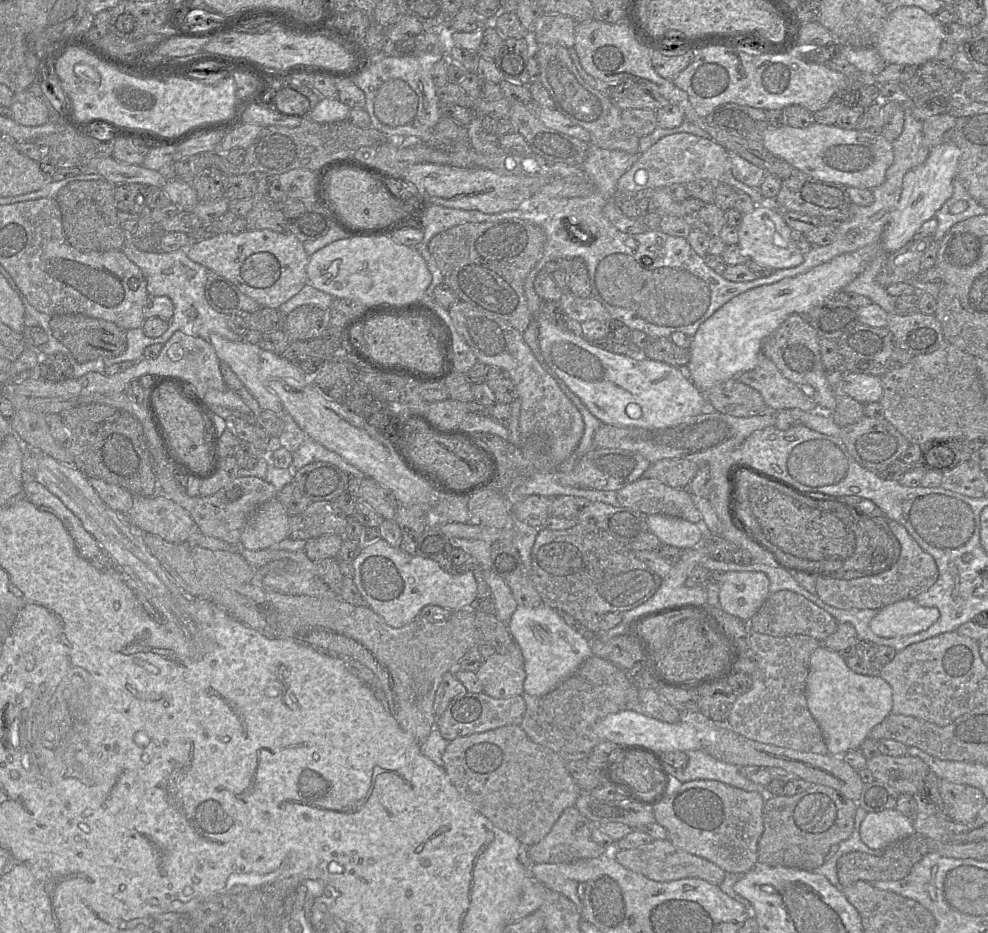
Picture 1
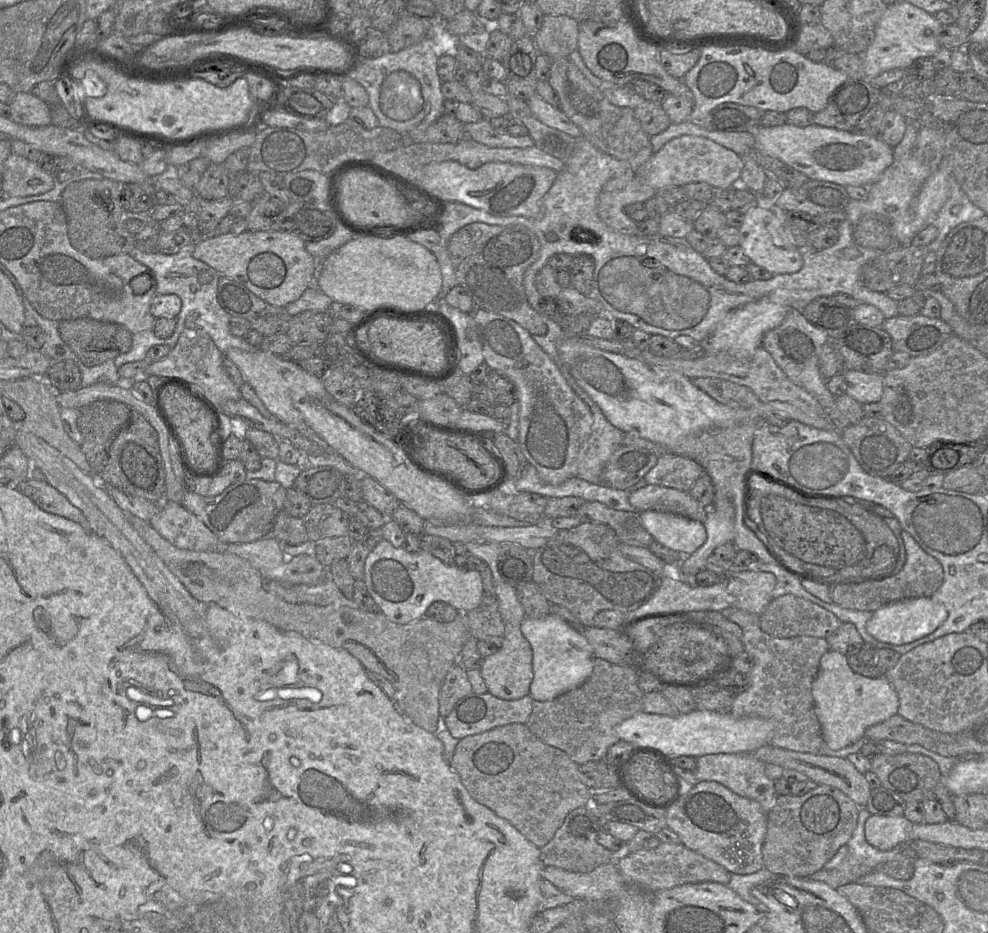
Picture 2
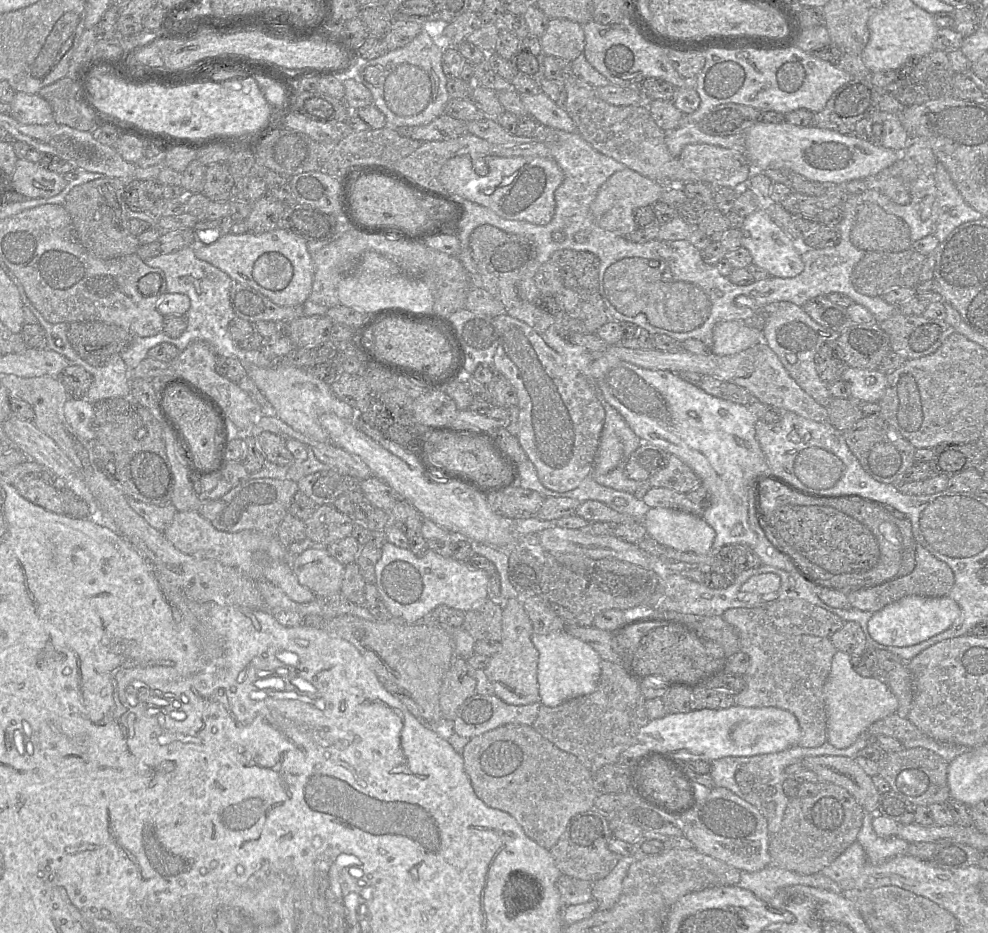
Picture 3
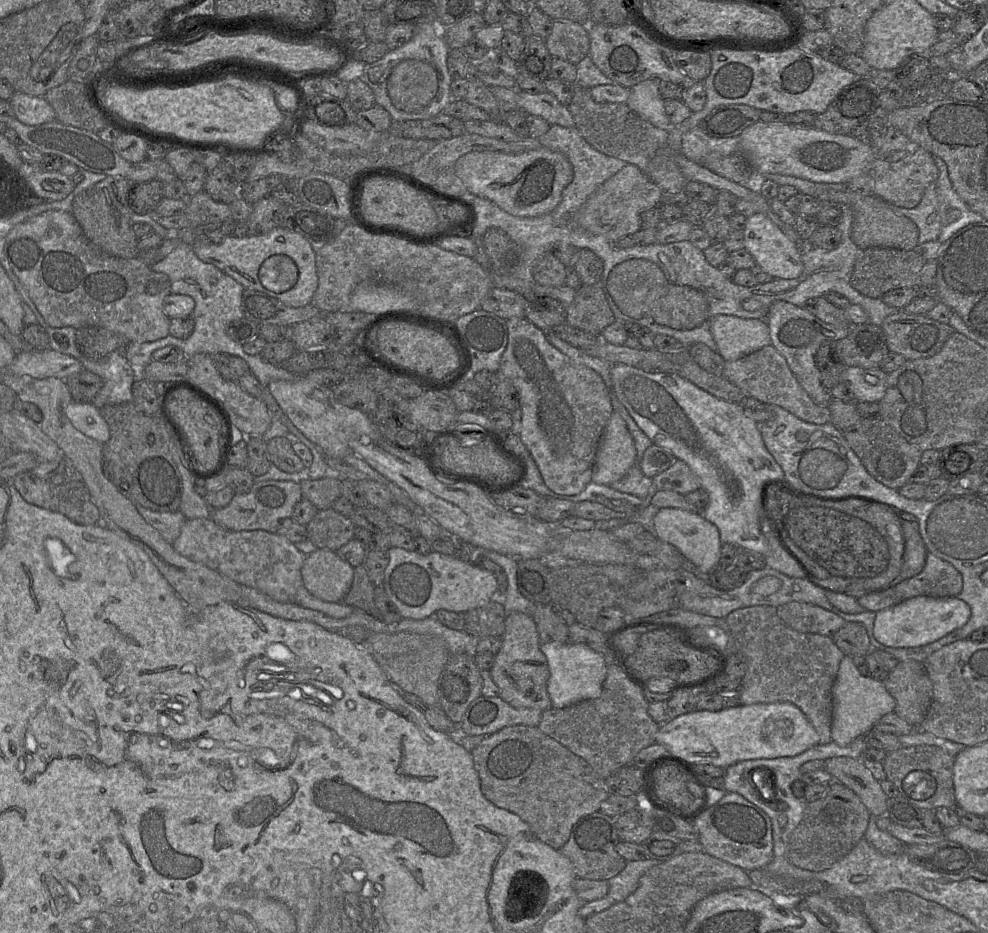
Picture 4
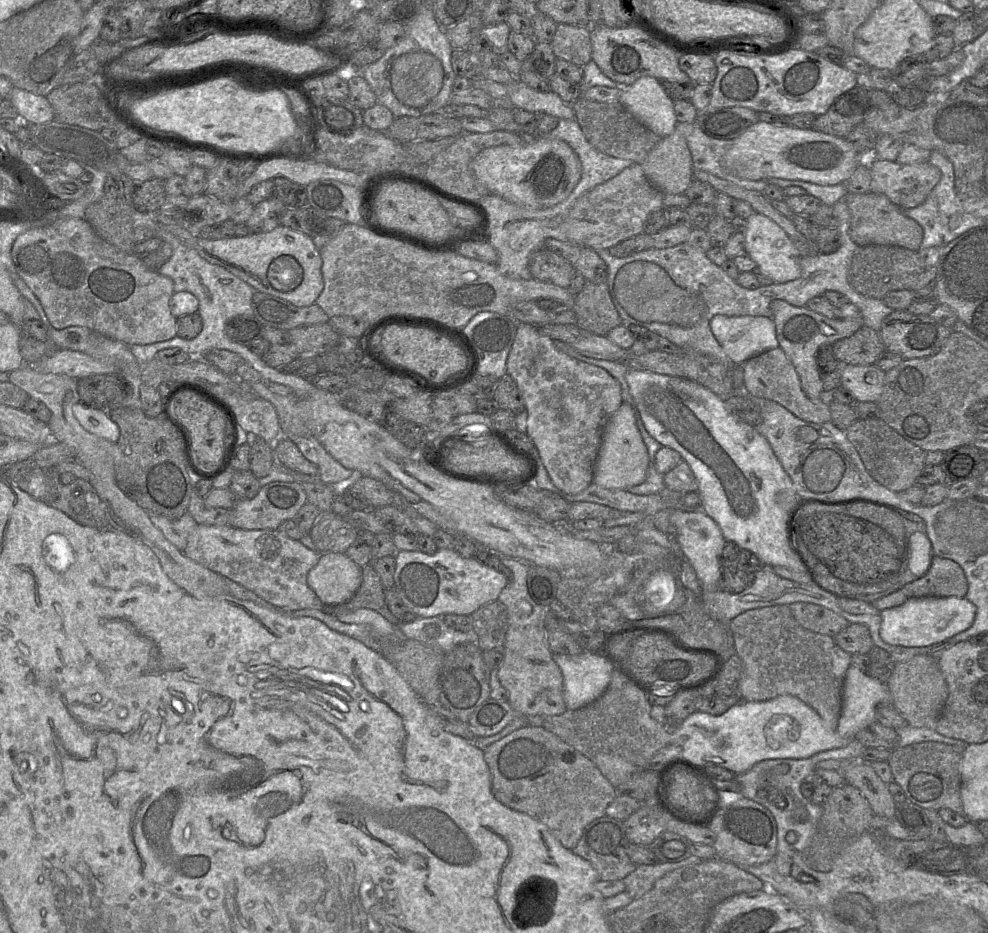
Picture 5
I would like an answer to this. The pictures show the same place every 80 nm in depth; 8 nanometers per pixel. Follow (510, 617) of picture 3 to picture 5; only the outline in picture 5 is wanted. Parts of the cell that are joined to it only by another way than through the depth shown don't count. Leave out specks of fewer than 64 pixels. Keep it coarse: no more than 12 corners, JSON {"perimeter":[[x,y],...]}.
{"perimeter":[[543,626],[506,627],[497,675],[527,717],[567,708]]}

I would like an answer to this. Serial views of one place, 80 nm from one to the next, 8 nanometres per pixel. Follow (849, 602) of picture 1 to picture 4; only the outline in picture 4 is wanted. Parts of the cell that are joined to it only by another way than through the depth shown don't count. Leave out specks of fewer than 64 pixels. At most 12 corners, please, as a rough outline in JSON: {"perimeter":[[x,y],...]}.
{"perimeter":[[928,551],[919,574],[857,601],[878,612],[918,596],[958,597],[961,573]]}

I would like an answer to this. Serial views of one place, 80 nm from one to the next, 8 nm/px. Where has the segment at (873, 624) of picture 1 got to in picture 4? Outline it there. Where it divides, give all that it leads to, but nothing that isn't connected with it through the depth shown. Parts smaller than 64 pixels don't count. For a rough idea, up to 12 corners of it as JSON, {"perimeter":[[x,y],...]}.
{"perimeter":[[918,596],[876,612],[873,635],[918,647],[963,627],[957,597]]}

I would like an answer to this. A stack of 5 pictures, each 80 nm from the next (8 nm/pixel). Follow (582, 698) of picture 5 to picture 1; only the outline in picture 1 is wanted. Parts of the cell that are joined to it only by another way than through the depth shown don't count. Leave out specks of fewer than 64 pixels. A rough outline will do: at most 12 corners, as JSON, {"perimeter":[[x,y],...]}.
{"perimeter":[[545,603],[518,605],[507,627],[524,692],[543,696],[592,655]]}

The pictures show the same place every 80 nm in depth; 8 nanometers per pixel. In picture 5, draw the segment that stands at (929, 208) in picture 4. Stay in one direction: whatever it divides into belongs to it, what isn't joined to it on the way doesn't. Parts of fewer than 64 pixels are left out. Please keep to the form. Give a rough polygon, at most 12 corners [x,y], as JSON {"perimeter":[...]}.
{"perimeter":[[933,191],[902,209],[923,229],[921,248],[941,247],[943,225]]}

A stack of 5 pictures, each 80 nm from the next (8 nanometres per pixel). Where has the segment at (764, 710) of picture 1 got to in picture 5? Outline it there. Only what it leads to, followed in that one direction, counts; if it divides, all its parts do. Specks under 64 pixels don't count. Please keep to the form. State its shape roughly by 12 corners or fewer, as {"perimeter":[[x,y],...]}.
{"perimeter":[[786,604],[728,629],[743,701],[792,695],[836,730],[852,655]]}

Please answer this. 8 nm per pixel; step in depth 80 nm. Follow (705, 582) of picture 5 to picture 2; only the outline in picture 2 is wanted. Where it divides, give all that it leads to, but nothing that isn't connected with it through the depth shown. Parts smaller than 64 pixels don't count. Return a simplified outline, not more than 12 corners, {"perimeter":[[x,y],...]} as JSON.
{"perimeter":[[640,512],[658,543],[688,556],[707,539],[703,522]]}

